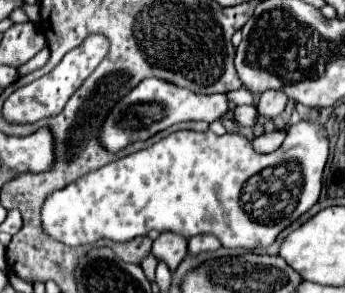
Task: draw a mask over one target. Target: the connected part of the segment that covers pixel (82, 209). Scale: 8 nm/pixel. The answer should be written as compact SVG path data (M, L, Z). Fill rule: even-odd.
M314 119L290 125L284 143L274 153L254 153L250 141L238 133L214 135L210 131L174 131L148 149L122 157L98 171L92 171L60 191L48 195L42 207L44 231L70 247L88 245L100 239L130 241L148 231L174 231L184 237L212 233L224 247L268 247L278 233L306 213L320 197L322 171L328 159L328 135Z

